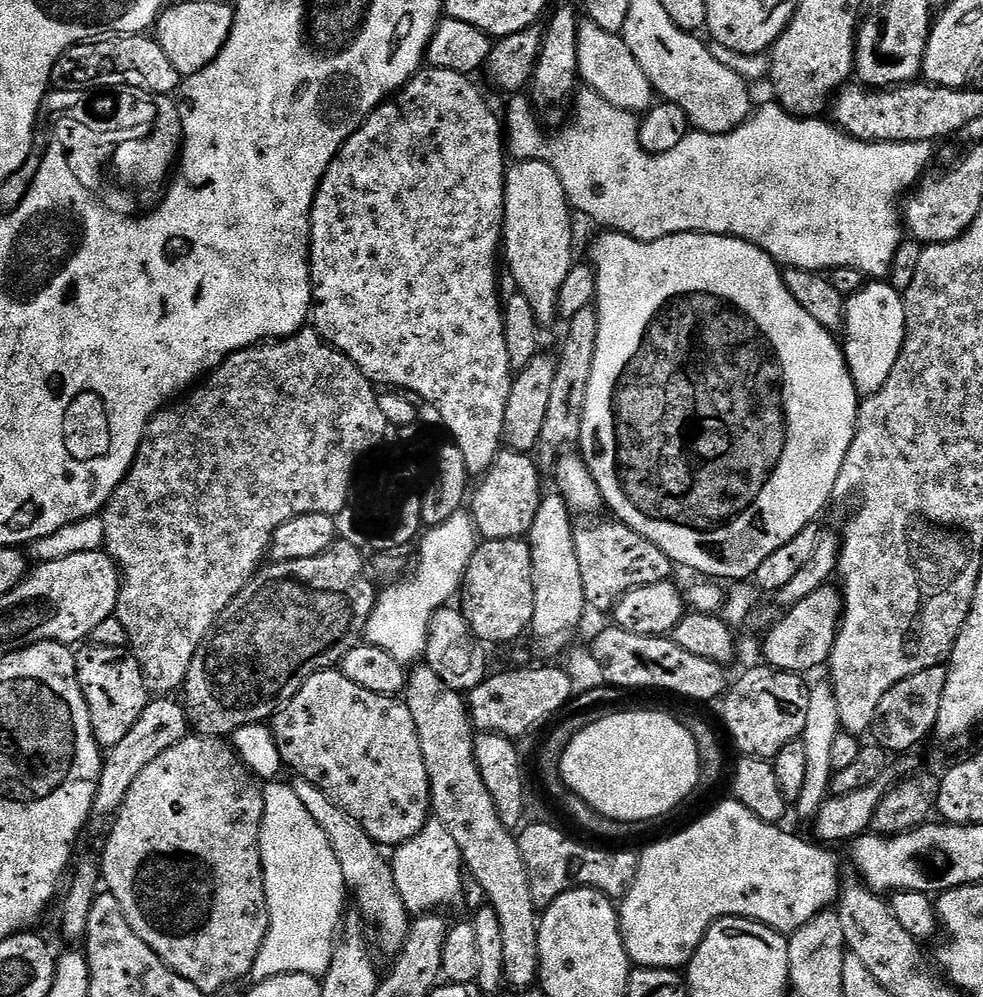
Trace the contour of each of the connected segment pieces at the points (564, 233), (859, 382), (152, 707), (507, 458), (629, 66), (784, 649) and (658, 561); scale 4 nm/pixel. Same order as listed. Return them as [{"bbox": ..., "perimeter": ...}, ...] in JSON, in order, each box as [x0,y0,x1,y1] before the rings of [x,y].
[{"bbox":[502,160,573,326],"perimeter":[[[521,160],[507,169],[504,178],[504,235],[502,237],[502,256],[508,259],[511,279],[516,280],[519,295],[526,297],[530,306],[534,306],[534,314],[541,325],[548,326],[552,319],[556,320],[559,306],[559,292],[570,274],[572,259],[572,216],[573,209],[564,193],[562,182],[558,182],[558,174],[546,162],[541,160]]]},{"bbox":[842,282,906,398],"perimeter":[[[888,282],[865,283],[862,291],[854,293],[846,300],[842,329],[844,361],[848,364],[856,394],[861,398],[878,394],[882,386],[886,386],[890,370],[894,370],[894,362],[898,362],[904,345],[906,334],[904,297],[899,291],[895,292],[890,285],[884,283]]]},{"bbox":[93,698,190,817],"perimeter":[[[176,698],[149,699],[138,722],[130,728],[130,734],[126,734],[126,738],[122,738],[118,746],[107,749],[100,765],[100,780],[96,783],[93,817],[115,817],[134,778],[138,778],[138,774],[142,774],[142,770],[146,770],[146,766],[150,766],[150,762],[158,758],[158,754],[170,750],[170,746],[178,746],[178,742],[182,742],[190,735],[190,721],[185,705],[179,699],[172,699]]]},{"bbox":[470,450,542,540],"perimeter":[[[502,450],[487,476],[475,485],[470,496],[470,515],[476,531],[484,540],[519,540],[527,537],[528,531],[538,518],[542,501],[540,472],[533,457],[527,452]]]},{"bbox":[576,19,656,114],"perimeter":[[[585,19],[580,24],[580,33],[576,38],[577,73],[591,91],[598,93],[611,105],[627,112],[642,114],[652,107],[656,100],[652,83],[643,73],[638,60],[634,58],[634,54],[621,35],[602,30],[602,26],[598,26],[593,20]]]},{"bbox":[764,586,842,674],"perimeter":[[[825,586],[783,613],[784,621],[776,625],[764,644],[764,656],[779,672],[809,674],[815,668],[829,663],[832,647],[840,632],[842,619],[842,592],[839,587]]]},{"bbox":[574,523,674,613],"perimeter":[[[622,523],[588,524],[574,531],[574,548],[578,550],[578,570],[582,573],[584,603],[596,612],[611,613],[624,596],[654,582],[672,580],[674,565],[669,556],[654,542],[642,538]]]}]

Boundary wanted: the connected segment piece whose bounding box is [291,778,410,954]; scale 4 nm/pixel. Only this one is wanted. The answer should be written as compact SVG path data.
M299 778L291 781L294 794L298 794L302 806L310 810L310 818L322 826L322 834L330 838L330 846L334 846L334 854L338 854L338 866L342 866L344 883L349 889L356 891L356 900L360 903L359 911L363 913L369 921L376 923L375 935L378 937L378 944L393 954L399 953L404 945L408 943L408 933L410 931L410 913L407 906L403 904L402 894L399 893L398 886L395 885L395 878L392 872L392 865L389 857L383 856L381 845L362 830L362 826L346 810L339 808L332 799L318 786L314 786L308 780Z

